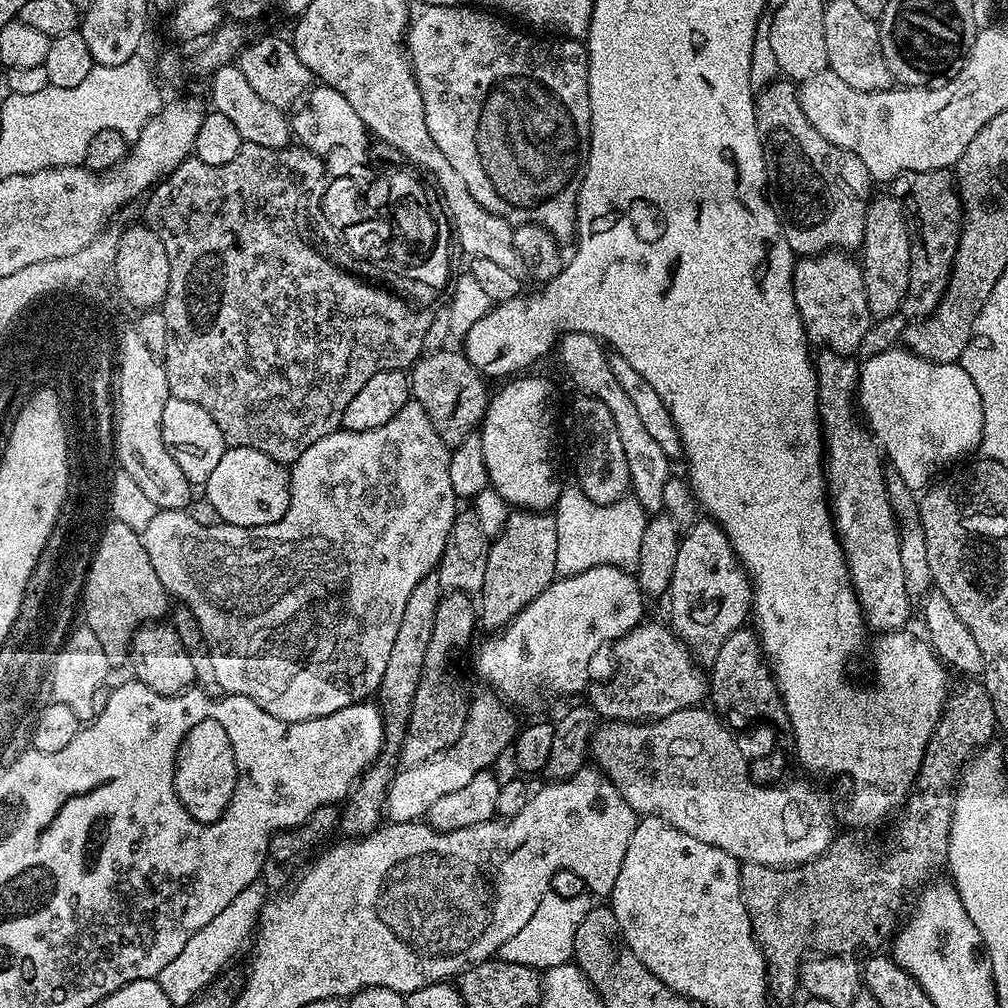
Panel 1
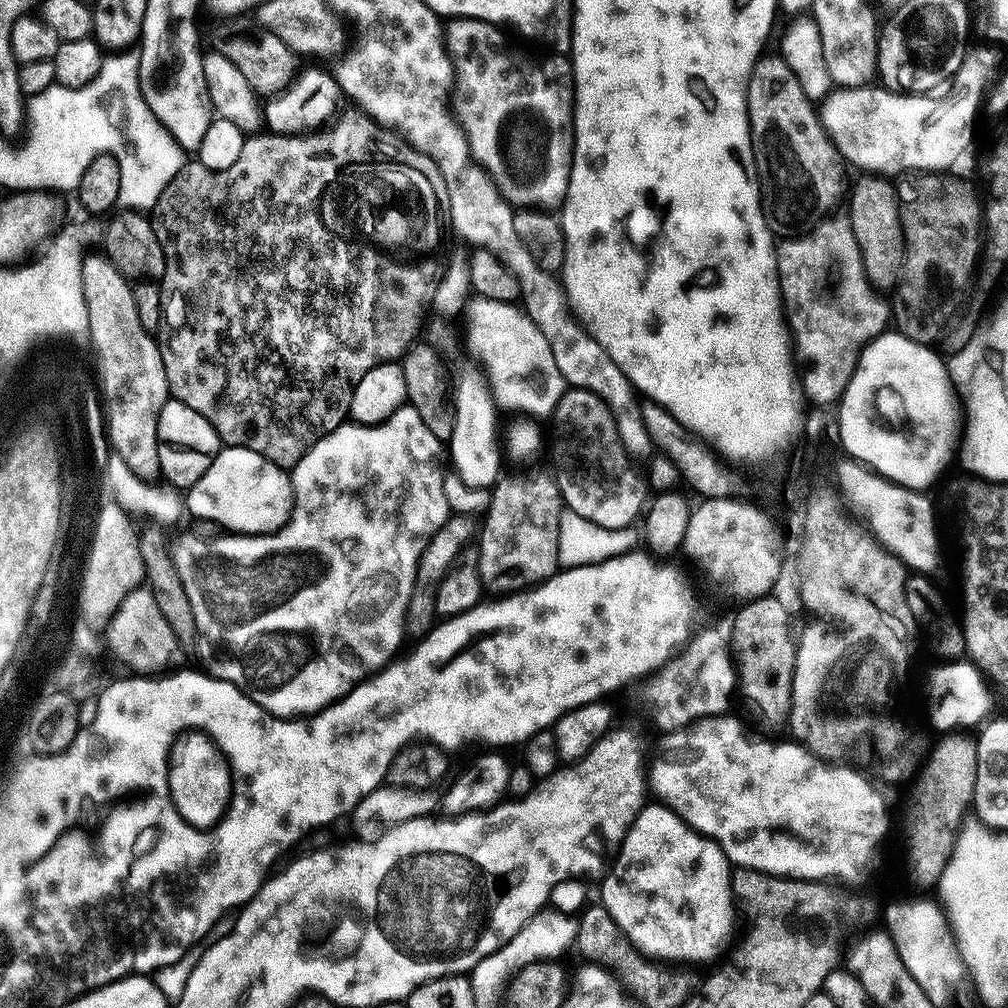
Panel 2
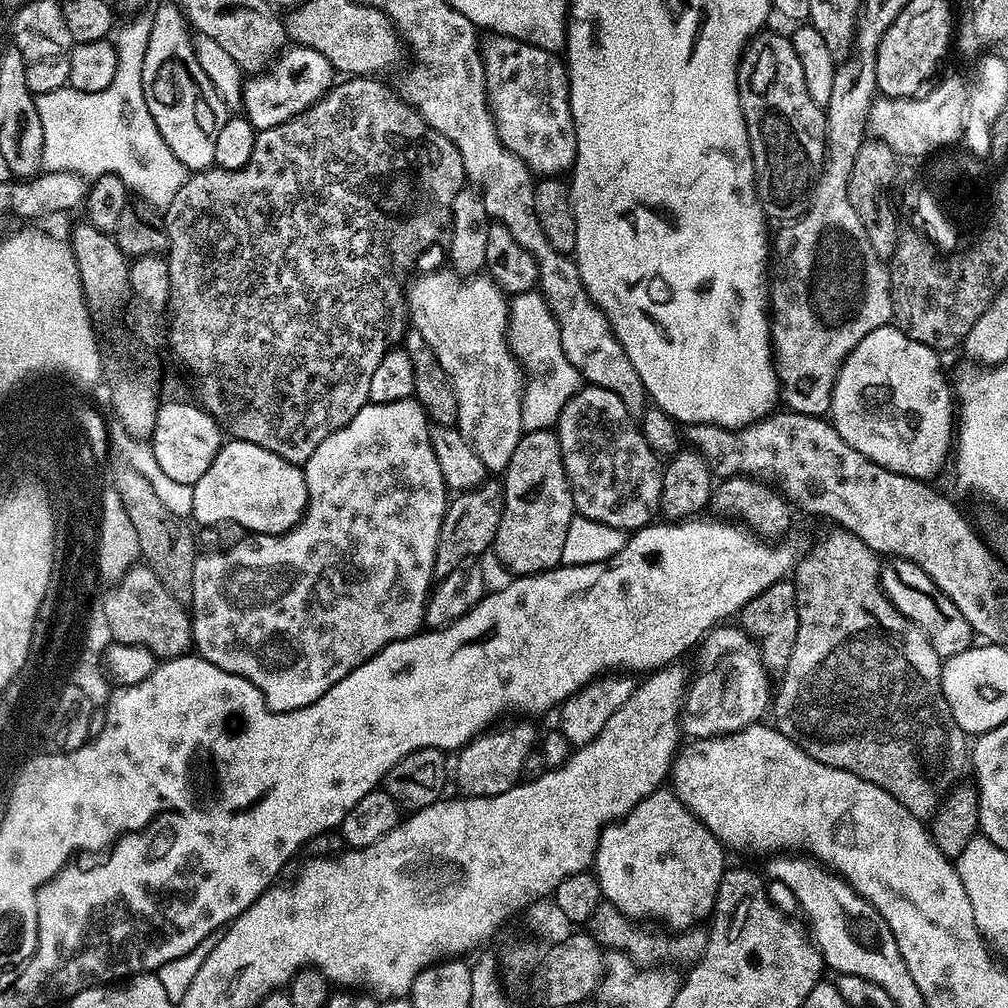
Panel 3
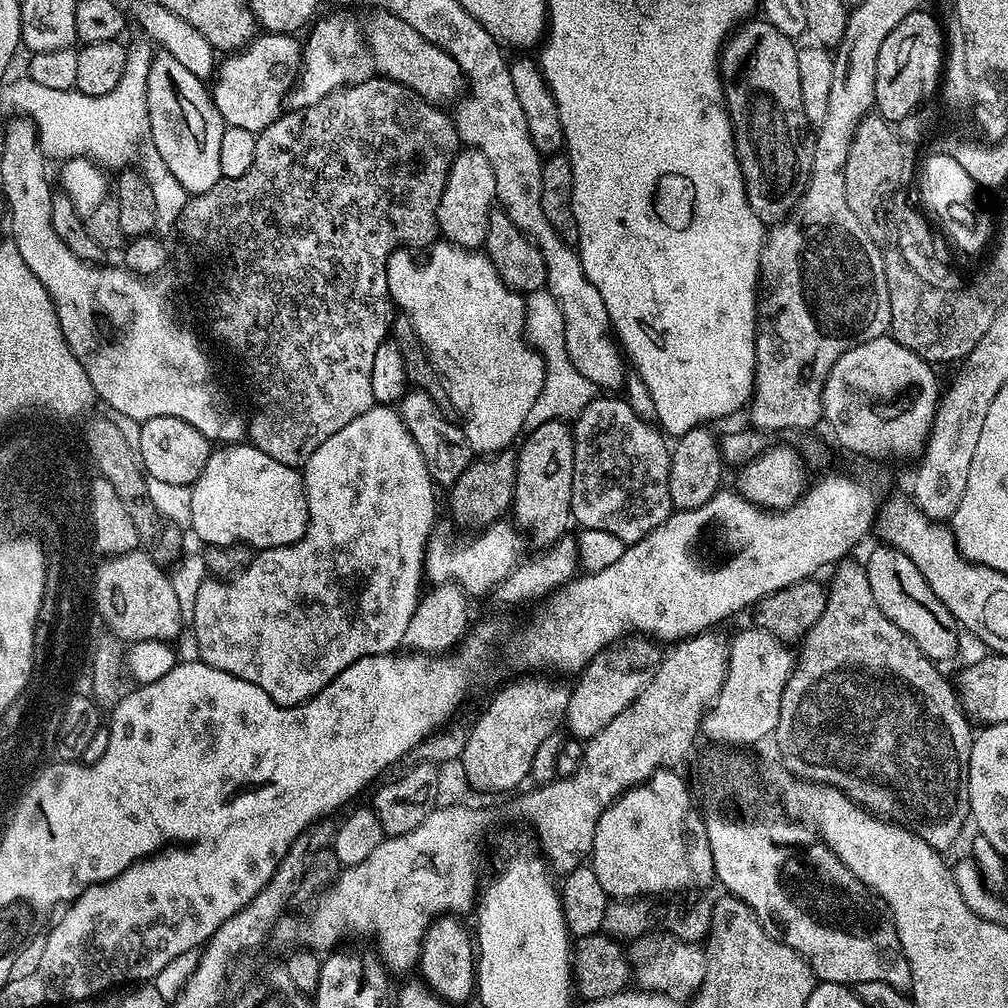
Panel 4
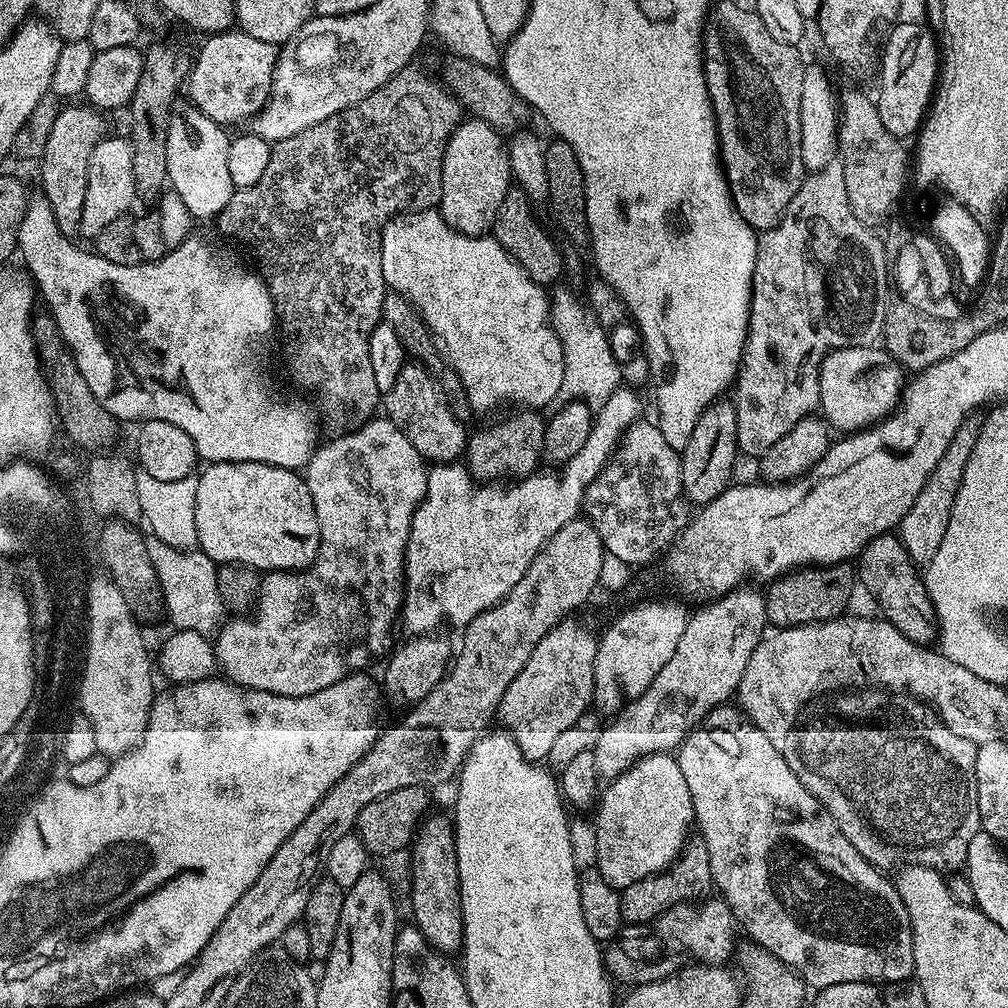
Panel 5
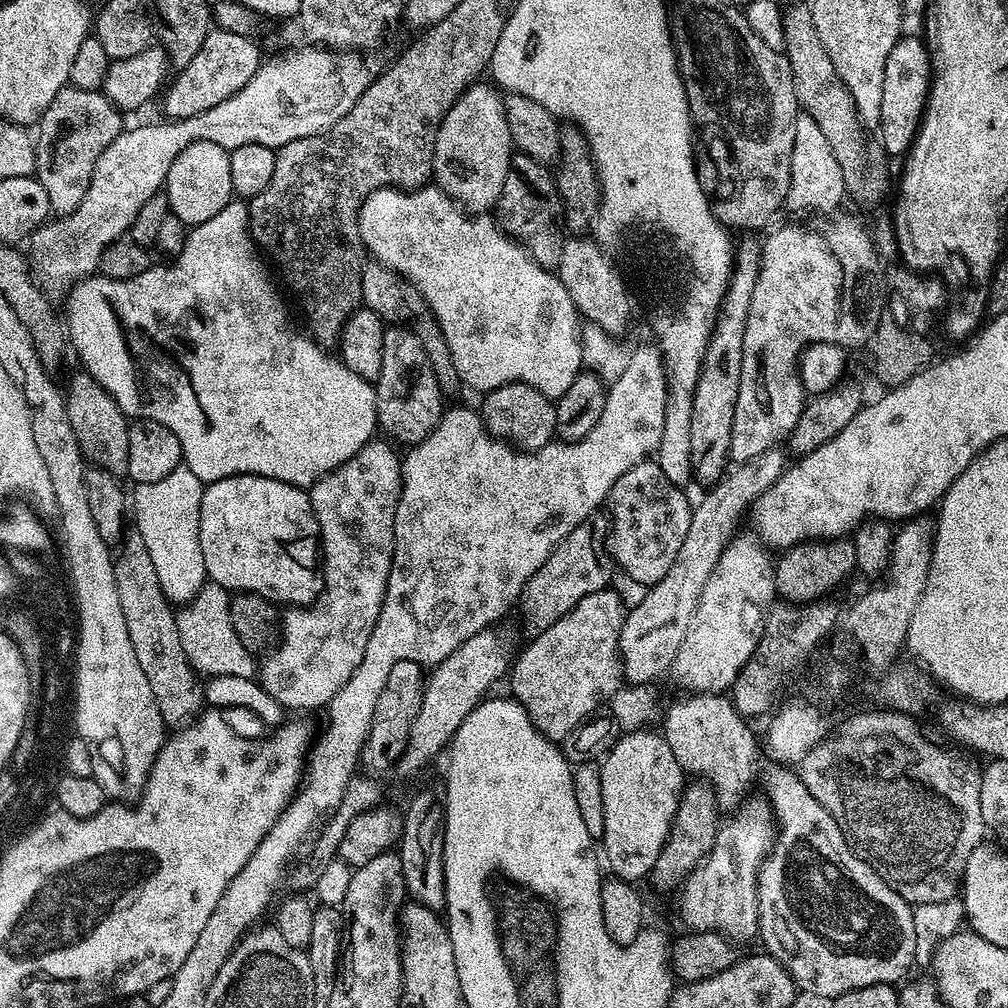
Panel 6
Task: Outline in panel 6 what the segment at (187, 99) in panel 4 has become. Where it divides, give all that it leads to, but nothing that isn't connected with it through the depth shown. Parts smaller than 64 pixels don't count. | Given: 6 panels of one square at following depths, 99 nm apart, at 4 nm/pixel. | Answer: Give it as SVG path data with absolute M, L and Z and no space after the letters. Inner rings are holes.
M195 140L170 166L166 181L166 195L171 215L176 216L185 226L195 226L214 218L233 199L234 193L230 182L229 149L214 142Z

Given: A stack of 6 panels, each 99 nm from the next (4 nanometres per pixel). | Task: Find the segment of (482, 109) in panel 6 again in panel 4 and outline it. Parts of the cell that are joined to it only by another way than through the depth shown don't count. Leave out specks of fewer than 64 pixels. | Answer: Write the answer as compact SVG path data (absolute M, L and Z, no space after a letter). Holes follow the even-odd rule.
M469 147L457 151L436 211L439 235L460 248L483 249L486 230L490 226L490 214L496 203L496 179L486 154L482 154L477 148Z

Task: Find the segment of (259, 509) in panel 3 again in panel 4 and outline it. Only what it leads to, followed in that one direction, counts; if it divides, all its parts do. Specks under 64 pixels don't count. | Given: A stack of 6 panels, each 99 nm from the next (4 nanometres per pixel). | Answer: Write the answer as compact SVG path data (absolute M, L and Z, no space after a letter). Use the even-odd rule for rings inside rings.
M251 442L217 447L191 490L190 528L208 546L243 544L252 550L281 548L298 543L308 525L303 475L282 462L274 462L270 454L262 454Z

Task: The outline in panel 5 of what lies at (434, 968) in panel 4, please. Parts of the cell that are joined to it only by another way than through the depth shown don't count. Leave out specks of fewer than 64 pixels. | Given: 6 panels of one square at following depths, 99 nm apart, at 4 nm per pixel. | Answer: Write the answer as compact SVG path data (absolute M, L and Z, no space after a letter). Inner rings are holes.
M433 811L420 821L410 845L412 852L412 916L414 926L430 942L430 946L445 954L459 953L464 947L462 898L456 861L456 829L453 821Z

